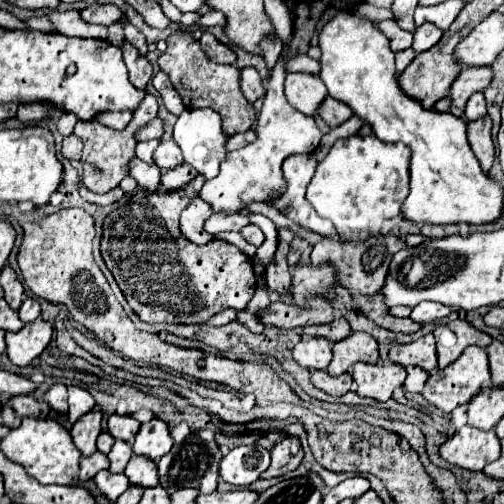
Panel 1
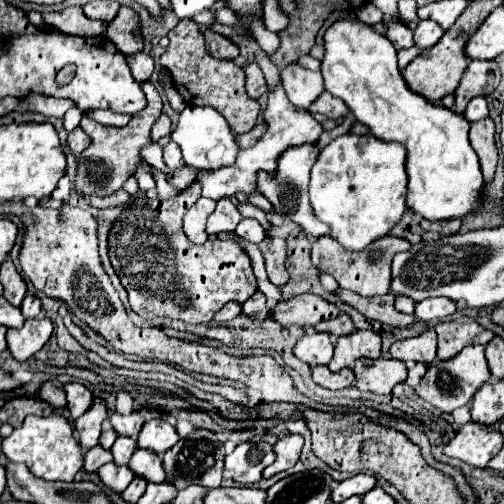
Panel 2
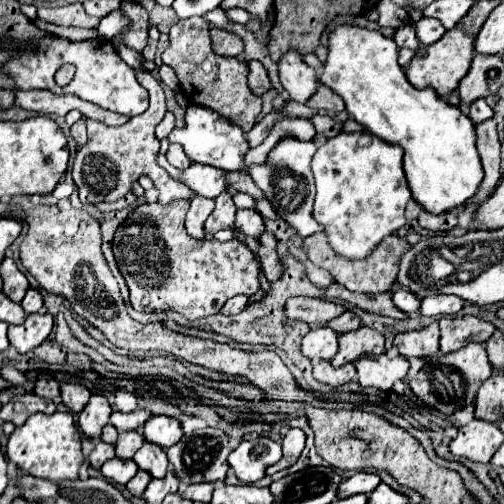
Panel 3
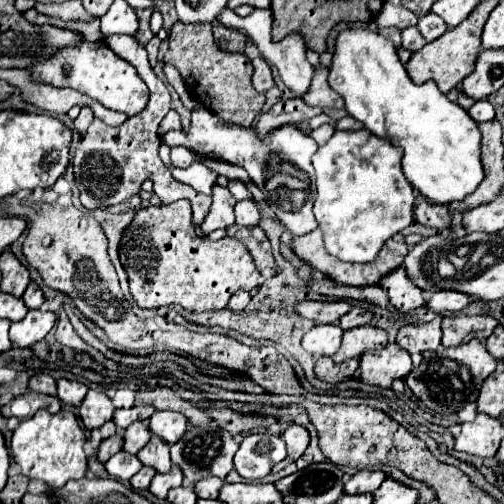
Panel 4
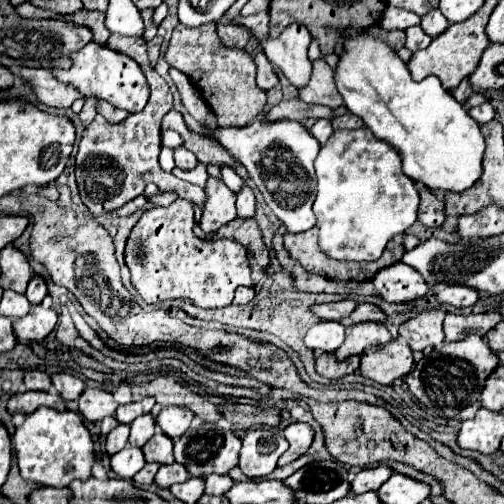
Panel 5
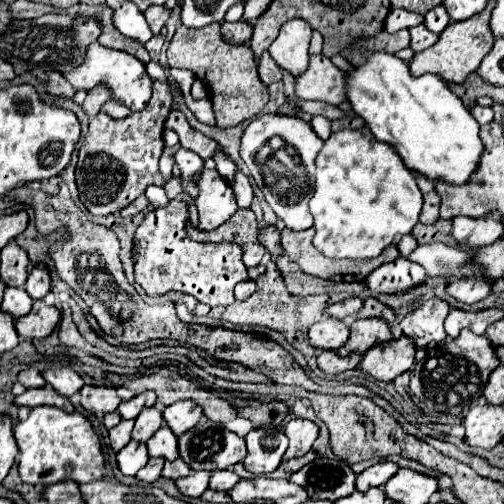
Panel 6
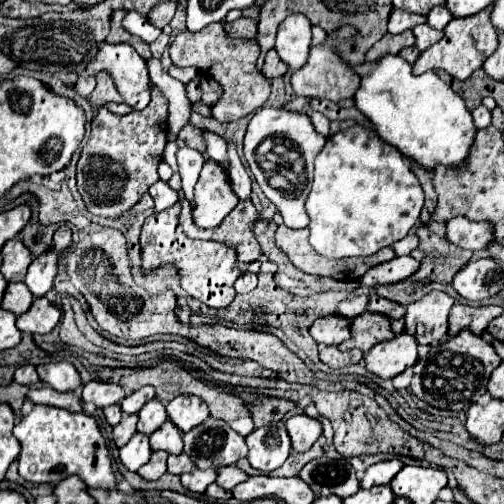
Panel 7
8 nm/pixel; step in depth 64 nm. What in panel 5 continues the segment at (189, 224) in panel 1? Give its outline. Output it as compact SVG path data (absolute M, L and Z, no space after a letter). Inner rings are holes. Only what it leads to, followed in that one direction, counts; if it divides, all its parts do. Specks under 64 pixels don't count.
M112 34L106 42L112 50L130 56L142 68L148 84L150 84L150 100L146 108L138 114L130 114L120 124L108 124L100 114L94 122L84 130L84 136L78 146L76 154L76 182L80 188L80 198L84 206L94 214L100 216L104 212L112 212L114 208L130 202L132 198L144 194L144 186L154 182L162 192L176 192L180 198L190 200L198 208L204 206L206 194L199 186L164 172L158 164L160 154L160 122L166 112L172 110L172 94L164 78L156 74L152 64L148 62L146 42L144 38L130 38L122 34Z

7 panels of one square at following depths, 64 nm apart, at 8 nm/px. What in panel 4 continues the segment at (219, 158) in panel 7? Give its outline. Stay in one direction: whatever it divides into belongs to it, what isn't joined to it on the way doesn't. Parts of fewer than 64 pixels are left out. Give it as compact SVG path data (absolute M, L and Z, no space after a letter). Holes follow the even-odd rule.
M230 182L230 192L232 192L232 196L234 196L234 200L236 202L240 202L240 200L250 200L252 198L252 194L248 192L248 188L242 184L242 182Z

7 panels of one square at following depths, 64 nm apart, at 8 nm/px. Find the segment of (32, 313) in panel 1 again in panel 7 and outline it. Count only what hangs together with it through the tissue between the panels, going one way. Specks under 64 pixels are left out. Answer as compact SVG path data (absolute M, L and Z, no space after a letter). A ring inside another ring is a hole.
M56 238L56 248L52 248L50 252L46 252L44 256L36 258L30 268L28 268L28 274L26 274L26 286L28 290L32 292L34 298L42 298L48 290L52 290L52 284L54 284L54 276L56 276L56 270L58 270L58 260L62 256L62 252L68 248L70 240L66 238Z

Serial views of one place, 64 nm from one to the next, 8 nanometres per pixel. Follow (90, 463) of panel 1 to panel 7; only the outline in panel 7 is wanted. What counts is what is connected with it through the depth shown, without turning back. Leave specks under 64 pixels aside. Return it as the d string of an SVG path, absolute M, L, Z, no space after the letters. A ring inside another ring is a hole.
M124 416L122 422L112 428L112 440L114 440L116 448L122 448L134 436L136 420L138 420L138 416Z

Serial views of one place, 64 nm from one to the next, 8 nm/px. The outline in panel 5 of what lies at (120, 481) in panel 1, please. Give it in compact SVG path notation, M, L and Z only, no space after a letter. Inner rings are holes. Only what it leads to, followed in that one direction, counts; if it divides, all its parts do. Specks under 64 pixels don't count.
M122 448L120 452L110 456L110 468L118 478L130 480L144 466L144 456L140 456L140 448Z

